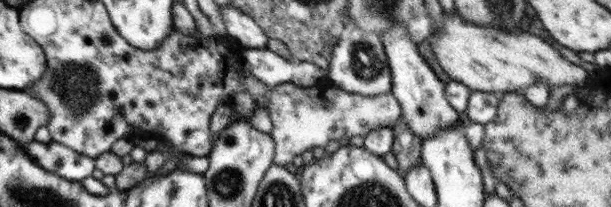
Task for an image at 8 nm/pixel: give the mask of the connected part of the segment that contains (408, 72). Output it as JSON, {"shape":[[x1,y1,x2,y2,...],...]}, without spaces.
{"shape":[[391,22,391,27,387,27,381,35,381,40,392,76,391,93,400,103,401,121,414,133,416,139,439,133,442,129,452,127,464,119,447,101,444,93,446,85,421,57,420,46,415,45,415,41,411,40,411,36,407,34,401,22]]}

